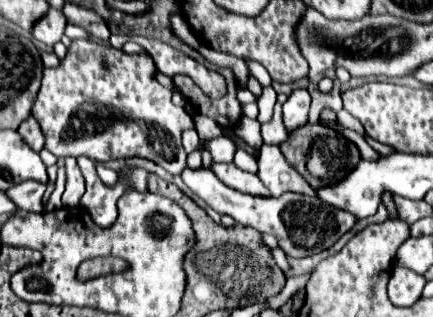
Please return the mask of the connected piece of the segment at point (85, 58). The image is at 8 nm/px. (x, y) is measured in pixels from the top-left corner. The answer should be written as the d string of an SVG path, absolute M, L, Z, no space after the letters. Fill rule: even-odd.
M73 40L61 64L57 68L43 70L41 90L31 110L45 134L45 148L57 158L89 156L95 162L139 156L153 160L171 174L181 174L187 168L187 154L181 146L181 134L195 124L185 108L179 108L171 102L171 90L157 82L155 70L155 62L149 54L125 54L123 50L115 50L109 44Z

